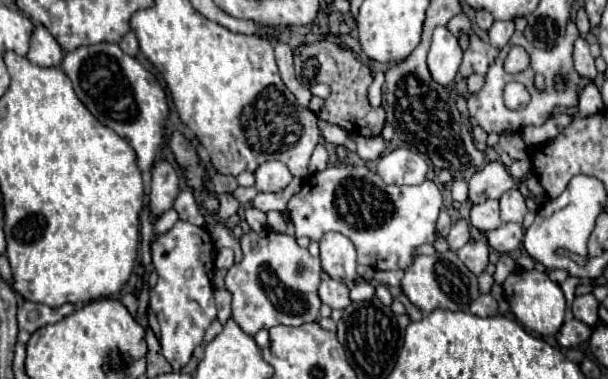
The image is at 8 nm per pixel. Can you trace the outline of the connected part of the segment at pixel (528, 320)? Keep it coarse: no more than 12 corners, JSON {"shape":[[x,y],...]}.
{"shape":[[547,273],[503,283],[517,321],[547,337],[565,321],[565,297]]}

